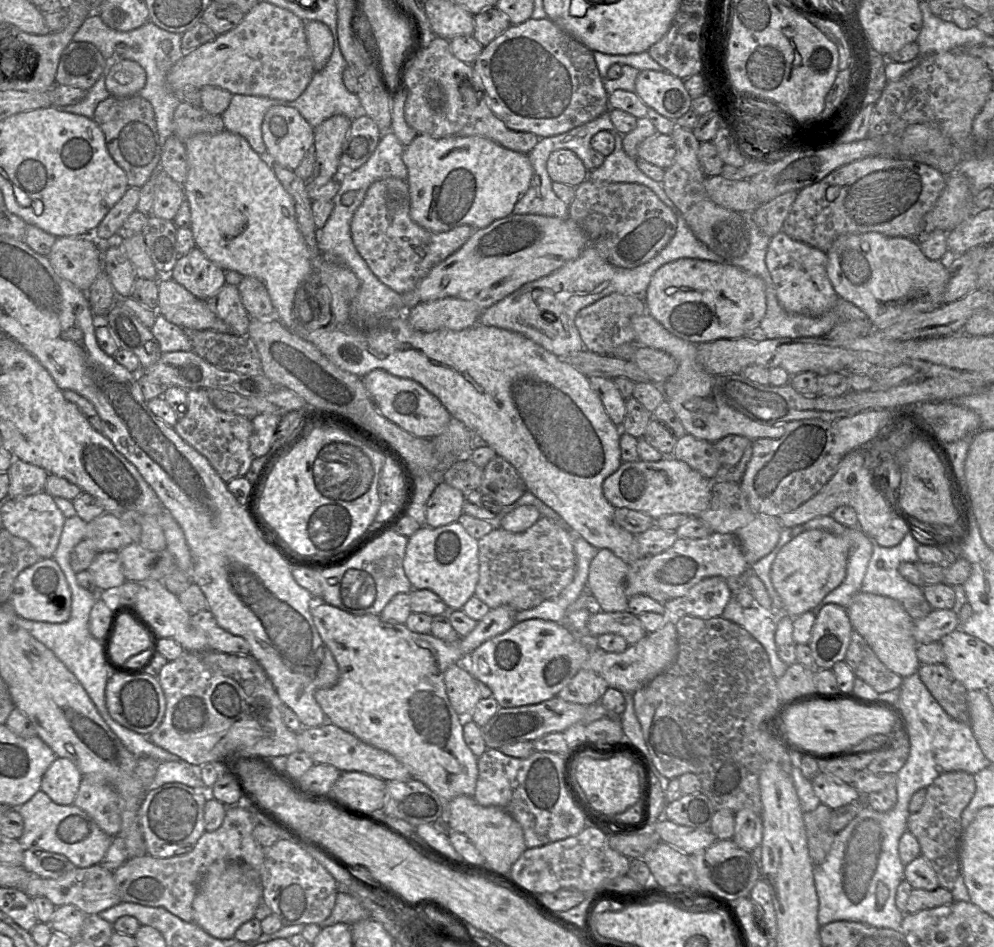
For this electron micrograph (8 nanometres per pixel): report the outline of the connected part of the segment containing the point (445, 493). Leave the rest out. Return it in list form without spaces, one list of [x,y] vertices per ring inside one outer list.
[[[440,482],[426,504],[425,525],[428,527],[440,527],[457,522],[463,512],[464,493]]]

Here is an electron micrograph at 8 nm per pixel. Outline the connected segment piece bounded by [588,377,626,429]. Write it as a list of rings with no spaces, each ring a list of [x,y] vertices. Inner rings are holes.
[[[588,377],[593,391],[599,396],[612,422],[621,429],[626,414],[626,399],[613,379],[603,377]]]

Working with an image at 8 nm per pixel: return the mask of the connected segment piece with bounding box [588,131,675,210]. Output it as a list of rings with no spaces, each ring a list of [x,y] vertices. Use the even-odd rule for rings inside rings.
[[[617,131],[613,132],[615,138],[615,147],[613,152],[605,157],[603,164],[589,171],[588,178],[598,182],[609,183],[637,183],[651,189],[656,195],[657,193],[671,210],[675,208],[664,194],[662,184],[655,182],[646,176],[637,166],[637,159],[629,157],[622,145],[622,135]]]

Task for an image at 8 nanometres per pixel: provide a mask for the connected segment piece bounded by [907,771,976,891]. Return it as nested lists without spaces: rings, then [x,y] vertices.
[[[964,771],[944,773],[926,788],[926,798],[922,808],[918,812],[911,813],[907,820],[907,831],[918,840],[921,854],[935,871],[940,887],[950,891],[960,873],[961,815],[973,798],[975,790],[974,775]]]

